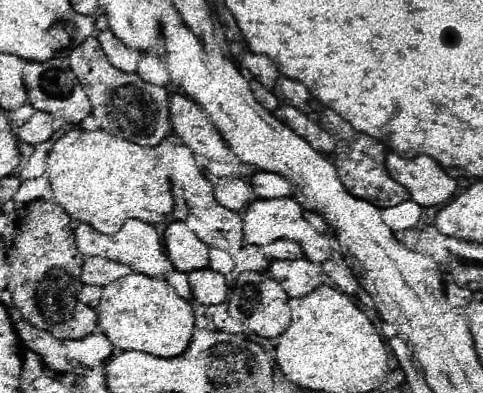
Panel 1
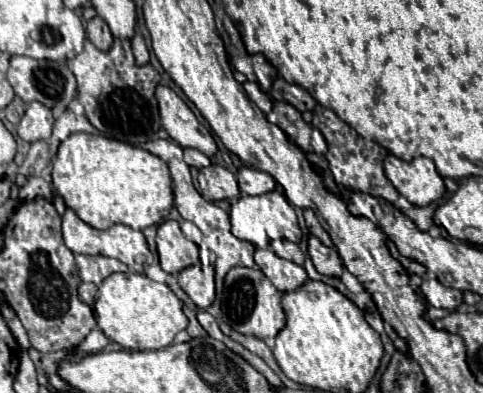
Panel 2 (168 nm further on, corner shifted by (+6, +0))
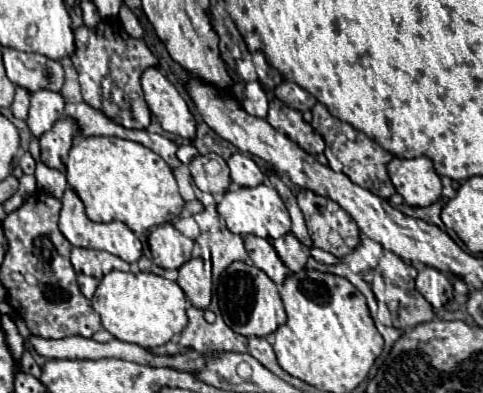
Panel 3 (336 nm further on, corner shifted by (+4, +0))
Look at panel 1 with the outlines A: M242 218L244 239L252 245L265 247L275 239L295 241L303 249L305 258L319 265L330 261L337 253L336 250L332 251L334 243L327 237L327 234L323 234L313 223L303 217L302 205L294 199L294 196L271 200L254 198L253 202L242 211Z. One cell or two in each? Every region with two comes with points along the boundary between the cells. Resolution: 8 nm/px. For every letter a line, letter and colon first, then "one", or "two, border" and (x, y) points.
A: one

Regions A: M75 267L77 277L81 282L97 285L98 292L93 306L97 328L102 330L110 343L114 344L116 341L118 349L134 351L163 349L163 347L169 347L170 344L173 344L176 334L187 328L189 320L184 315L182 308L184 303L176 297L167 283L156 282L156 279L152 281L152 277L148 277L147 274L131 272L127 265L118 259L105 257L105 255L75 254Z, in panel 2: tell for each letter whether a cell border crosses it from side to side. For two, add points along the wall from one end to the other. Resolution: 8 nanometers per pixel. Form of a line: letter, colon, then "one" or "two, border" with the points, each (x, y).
A: two, border (128, 271), (112, 272), (98, 286)

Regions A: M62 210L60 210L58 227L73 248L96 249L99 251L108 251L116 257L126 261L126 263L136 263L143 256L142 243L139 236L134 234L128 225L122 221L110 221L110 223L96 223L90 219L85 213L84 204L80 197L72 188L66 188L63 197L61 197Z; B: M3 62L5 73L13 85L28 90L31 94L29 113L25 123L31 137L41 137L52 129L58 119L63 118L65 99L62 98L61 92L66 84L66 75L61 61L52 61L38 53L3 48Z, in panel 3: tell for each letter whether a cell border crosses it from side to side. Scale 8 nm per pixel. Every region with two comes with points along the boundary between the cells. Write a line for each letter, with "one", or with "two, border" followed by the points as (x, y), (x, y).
A: one
B: two, border (30, 93), (41, 89), (51, 89), (54, 92), (60, 93)

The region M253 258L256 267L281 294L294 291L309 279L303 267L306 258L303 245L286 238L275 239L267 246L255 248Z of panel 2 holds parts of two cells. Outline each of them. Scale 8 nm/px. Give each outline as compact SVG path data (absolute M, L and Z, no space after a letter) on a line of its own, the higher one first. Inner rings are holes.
M284 238L268 242L267 246L271 248L271 250L274 251L278 257L292 261L292 263L296 263L296 265L304 265L306 251L304 251L302 244L287 241L286 238Z
M268 246L255 248L253 258L256 267L262 270L281 294L294 291L309 279L303 266L278 257Z

